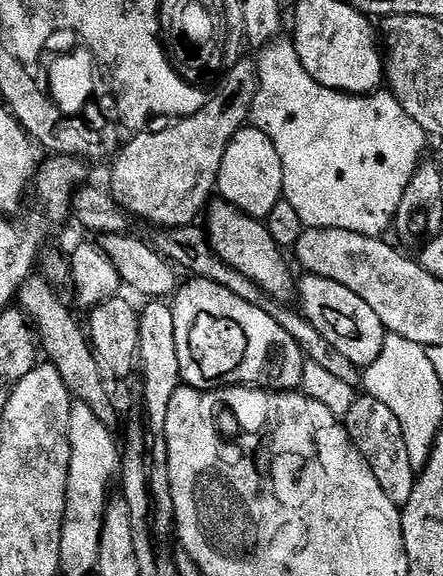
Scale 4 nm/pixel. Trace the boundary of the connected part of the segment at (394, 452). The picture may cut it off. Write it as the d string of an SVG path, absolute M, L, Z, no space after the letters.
M361 396L353 401L350 412L342 421L358 452L362 452L374 476L378 476L382 492L386 492L396 506L403 508L406 500L410 500L410 492L414 492L418 471L410 464L410 452L406 452L406 436L402 436L402 424L398 424L398 416L394 416L394 412L390 412L382 400Z

